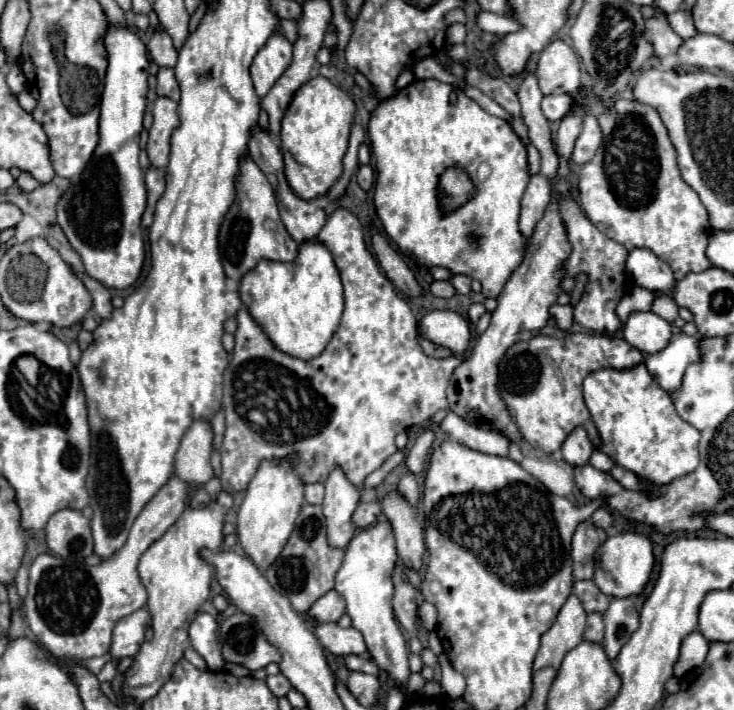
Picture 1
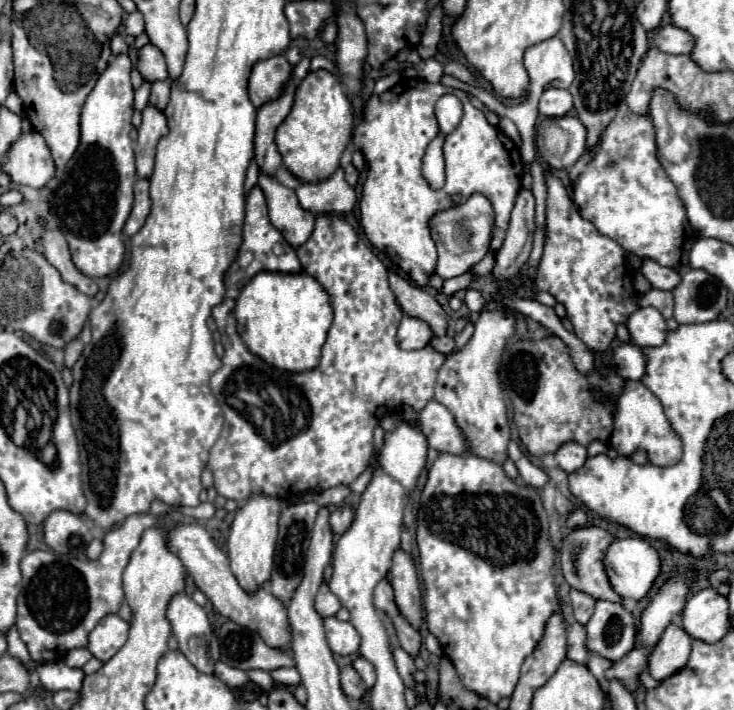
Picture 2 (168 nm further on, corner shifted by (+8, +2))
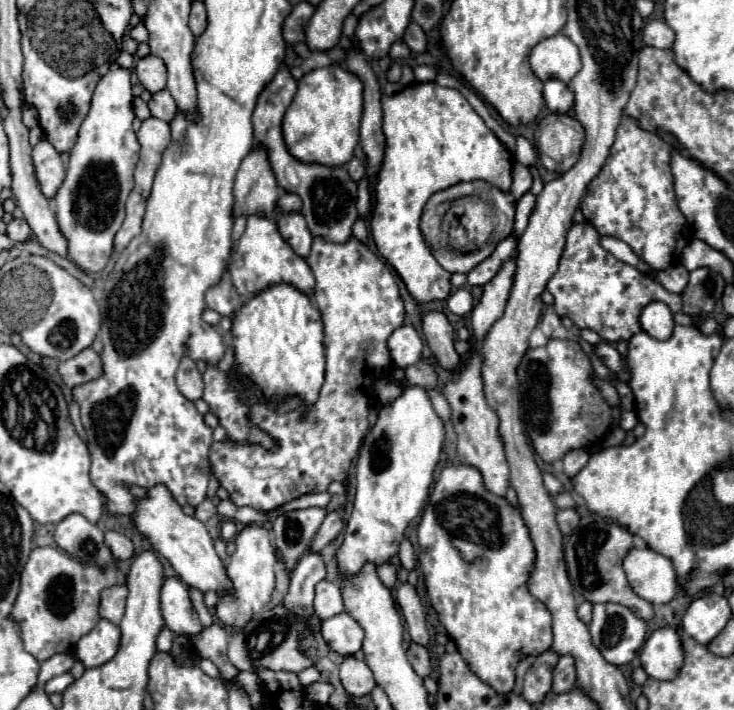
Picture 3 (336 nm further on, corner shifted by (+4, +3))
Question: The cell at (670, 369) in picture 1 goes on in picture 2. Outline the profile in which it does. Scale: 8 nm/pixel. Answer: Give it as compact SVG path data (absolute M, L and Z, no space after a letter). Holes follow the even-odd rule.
M621 344L613 350L613 366L625 380L641 380L645 376L647 356L639 346Z

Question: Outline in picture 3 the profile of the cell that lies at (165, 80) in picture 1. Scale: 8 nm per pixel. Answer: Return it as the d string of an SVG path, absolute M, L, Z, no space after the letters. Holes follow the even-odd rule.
M163 89L151 97L149 109L151 109L151 115L161 121L171 121L177 115L177 105L167 89Z

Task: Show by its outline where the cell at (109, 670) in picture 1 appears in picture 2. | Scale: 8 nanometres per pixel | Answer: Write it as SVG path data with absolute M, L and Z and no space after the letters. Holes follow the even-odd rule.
M45 662L39 664L37 674L41 678L41 684L47 690L81 690L85 672L81 668L69 668L65 662Z

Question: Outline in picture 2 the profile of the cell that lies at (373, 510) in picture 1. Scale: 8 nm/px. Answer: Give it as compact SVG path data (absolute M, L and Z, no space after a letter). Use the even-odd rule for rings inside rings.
M341 506L331 512L331 528L335 534L343 534L351 522L353 522L353 510L349 506Z

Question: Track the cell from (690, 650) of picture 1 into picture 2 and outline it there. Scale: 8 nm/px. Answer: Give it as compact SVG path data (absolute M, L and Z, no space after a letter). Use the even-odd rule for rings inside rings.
M669 624L649 656L649 674L661 682L679 672L689 660L691 644L693 638L681 626Z

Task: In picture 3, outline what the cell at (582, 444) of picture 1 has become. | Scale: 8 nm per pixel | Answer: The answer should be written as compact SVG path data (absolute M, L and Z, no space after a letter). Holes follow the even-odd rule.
M585 449L569 451L569 453L563 457L563 469L565 469L565 475L567 475L567 477L575 477L575 475L585 467L587 461L589 461L589 453L587 453Z

